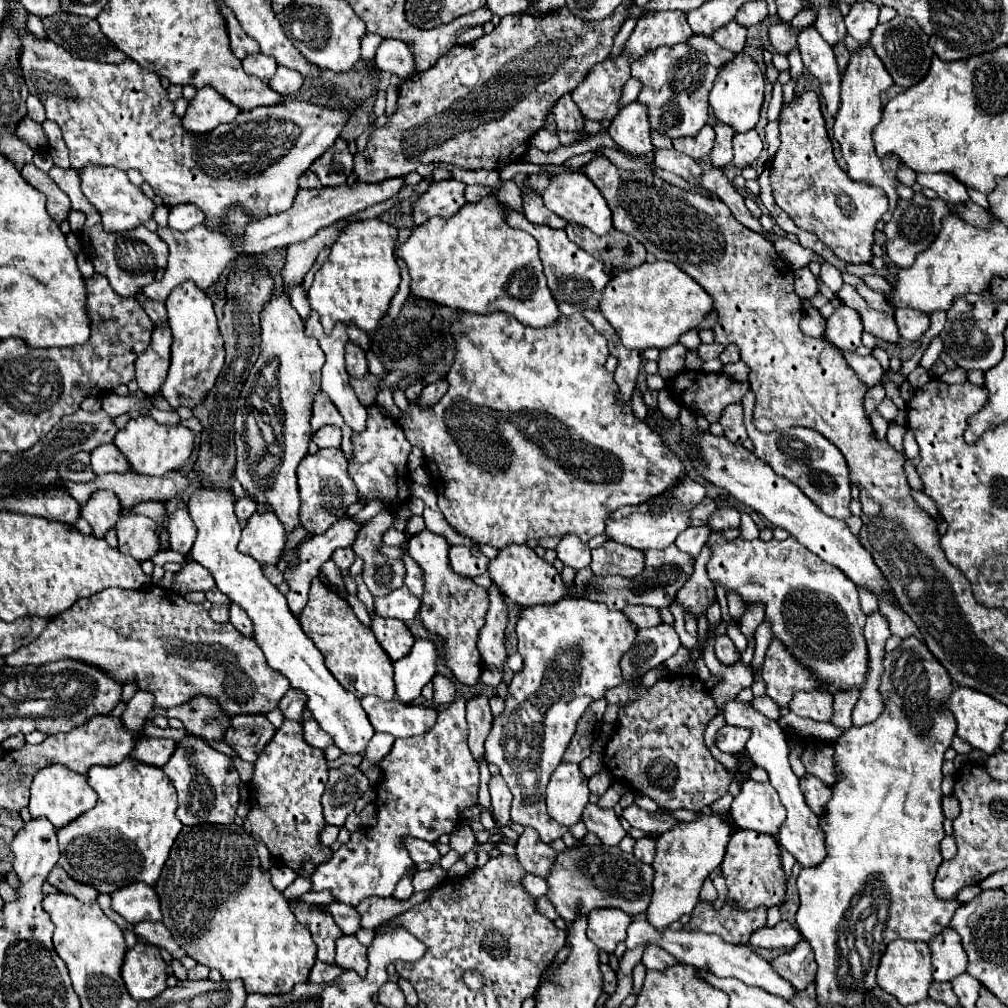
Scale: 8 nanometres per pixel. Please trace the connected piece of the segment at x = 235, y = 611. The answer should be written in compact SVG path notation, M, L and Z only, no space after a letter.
M231 605L231 625L239 629L243 635L253 635L253 621L247 617L247 613L239 605Z

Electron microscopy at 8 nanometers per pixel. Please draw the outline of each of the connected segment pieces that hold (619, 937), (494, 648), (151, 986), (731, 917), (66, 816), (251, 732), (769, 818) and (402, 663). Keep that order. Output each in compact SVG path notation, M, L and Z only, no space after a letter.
M593 909L587 913L587 937L605 953L613 953L615 945L625 939L631 917L619 909Z
M495 585L489 587L489 599L491 599L491 605L487 611L487 621L485 621L483 629L479 631L477 649L479 649L485 665L501 667L507 657L505 645L503 645L503 637L505 637L503 631L507 627L507 607Z
M137 943L127 951L123 981L135 1001L153 999L167 989L167 963L153 945Z
M699 901L691 913L687 931L715 933L731 945L745 945L749 935L767 925L767 907L759 909L735 909L729 903L723 903L721 909L715 909L713 903Z
M49 765L45 769L39 769L31 783L31 799L29 799L29 811L33 817L47 817L55 829L67 825L69 821L77 819L85 811L93 809L97 801L97 793L89 787L89 781L85 775L71 771L65 765Z
M239 715L233 717L227 729L227 745L233 747L241 759L255 763L263 745L275 735L273 723L265 715Z
M749 779L741 785L741 791L733 799L729 813L731 813L733 823L739 829L751 829L751 831L773 835L773 837L779 833L779 827L785 821L785 807L781 805L781 799L779 799L777 791L773 789L773 785L771 783L757 783L753 779Z
M417 639L411 653L395 661L397 697L403 703L413 703L421 695L421 687L437 673L437 645L431 639Z

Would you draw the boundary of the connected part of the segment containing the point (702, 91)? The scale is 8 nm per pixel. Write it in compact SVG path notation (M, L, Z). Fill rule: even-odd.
M673 45L655 49L647 57L641 57L631 65L631 75L643 83L639 101L649 107L651 129L675 137L695 137L701 127L705 127L709 117L709 93L717 77L717 67L713 67L707 57L689 45Z

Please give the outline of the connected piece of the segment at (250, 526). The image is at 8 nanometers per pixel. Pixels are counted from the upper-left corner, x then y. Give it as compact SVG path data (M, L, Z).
M265 511L253 513L251 519L247 521L239 541L239 551L251 555L261 565L277 565L283 545L285 545L283 525L273 513Z

